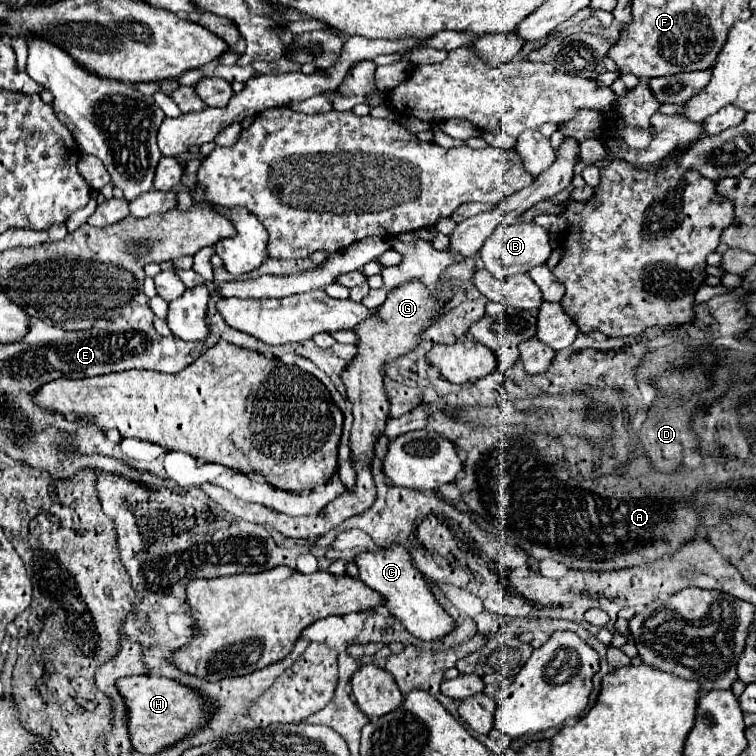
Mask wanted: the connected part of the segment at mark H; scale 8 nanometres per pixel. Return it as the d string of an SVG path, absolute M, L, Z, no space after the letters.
M129 676L121 678L117 682L117 688L129 706L131 744L141 754L157 754L175 746L183 738L197 734L197 730L205 726L209 718L213 718L213 710L217 710L211 698L205 698L203 694L197 694L197 690L193 690L191 686L185 686L171 678Z

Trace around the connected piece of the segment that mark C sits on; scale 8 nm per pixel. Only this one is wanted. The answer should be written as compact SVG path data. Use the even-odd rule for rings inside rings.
M389 546L377 552L361 552L353 562L359 568L359 580L363 580L387 600L391 616L399 618L413 636L421 640L435 640L453 630L453 618L447 616L445 610L435 602L431 590L425 584L425 576L417 570L409 550L401 550L401 546Z

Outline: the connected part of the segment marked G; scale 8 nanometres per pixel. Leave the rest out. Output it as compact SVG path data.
M409 282L401 288L395 288L387 294L387 300L383 302L383 306L377 310L377 314L365 322L361 322L361 326L355 330L357 336L359 336L359 352L355 356L355 360L347 366L347 370L343 372L343 382L347 386L347 398L349 402L353 404L353 416L355 416L355 422L353 422L353 428L351 428L351 440L349 440L349 450L351 450L351 462L357 464L357 462L363 462L367 468L371 468L371 460L375 456L375 442L377 438L383 434L385 430L385 424L387 424L387 412L389 412L389 400L385 396L385 390L383 390L383 372L381 372L381 366L383 362L389 362L389 360L395 360L397 356L401 354L407 354L409 350L413 350L419 342L419 336L421 332L431 326L435 320L435 312L437 312L437 290L435 288L425 288L421 282Z

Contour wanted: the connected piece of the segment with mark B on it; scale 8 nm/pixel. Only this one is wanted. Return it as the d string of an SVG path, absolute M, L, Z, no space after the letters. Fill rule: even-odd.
M535 222L527 224L509 224L499 226L481 246L479 258L483 262L483 268L489 270L495 278L509 278L513 274L527 274L533 266L541 266L551 256L551 242L545 228L541 228Z

